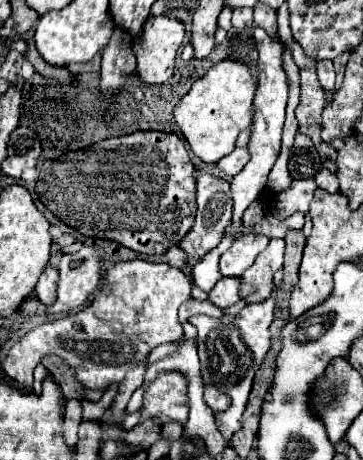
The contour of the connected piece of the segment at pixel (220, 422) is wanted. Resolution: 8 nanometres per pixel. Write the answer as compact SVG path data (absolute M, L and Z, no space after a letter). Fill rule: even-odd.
M267 298L261 304L245 306L235 318L233 316L221 316L211 318L205 314L195 314L189 318L189 322L197 328L197 348L199 348L199 360L201 360L201 376L203 382L209 386L217 386L219 392L227 394L231 398L231 406L225 412L215 414L215 424L225 440L229 440L241 426L241 414L245 410L253 376L259 370L267 350L271 348L271 334L269 324L273 322L273 298Z

